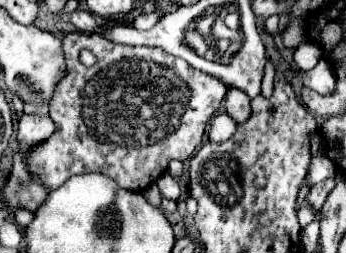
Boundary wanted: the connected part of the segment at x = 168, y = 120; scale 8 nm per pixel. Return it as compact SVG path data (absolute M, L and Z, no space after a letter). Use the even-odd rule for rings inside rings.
M70 32L70 34L64 34L62 38L62 44L64 44L64 56L66 56L66 64L68 64L68 72L66 76L62 78L62 82L58 84L58 90L56 90L56 96L50 104L50 114L52 114L52 120L56 124L56 132L46 140L42 142L38 148L34 148L30 152L30 158L28 158L28 170L32 176L36 176L48 190L56 190L60 184L64 184L68 178L76 176L76 174L86 174L86 172L100 172L100 174L106 174L110 176L118 186L126 188L126 190L132 190L132 192L142 192L146 190L150 184L154 184L166 170L168 170L168 162L170 160L188 160L196 148L202 146L202 138L204 138L204 128L206 128L206 122L216 114L216 110L220 108L228 88L216 80L214 76L206 76L194 68L190 68L182 58L176 58L176 56L170 56L166 54L162 48L152 48L152 46L122 46L122 44L112 44L108 42L106 38L102 38L100 34L84 34L84 32ZM82 48L88 48L96 54L98 58L98 64L86 68L80 64L78 60L78 54Z

